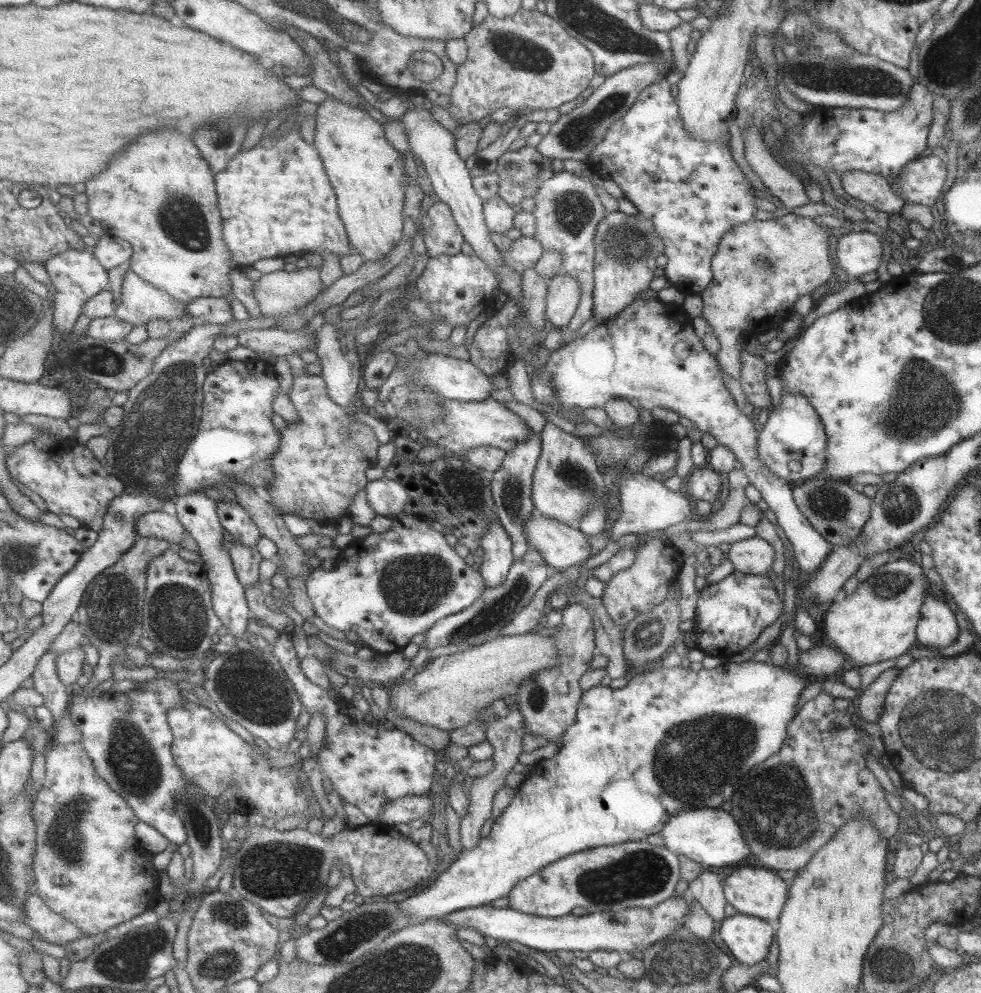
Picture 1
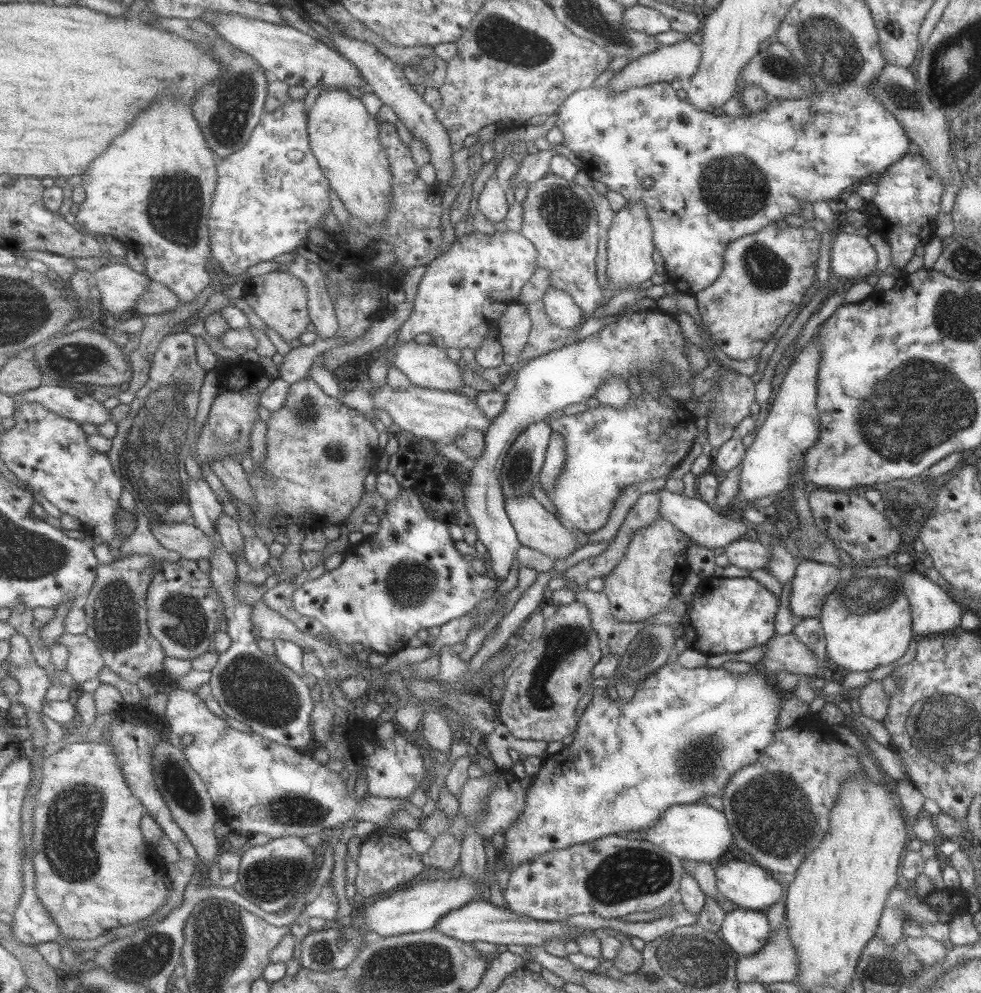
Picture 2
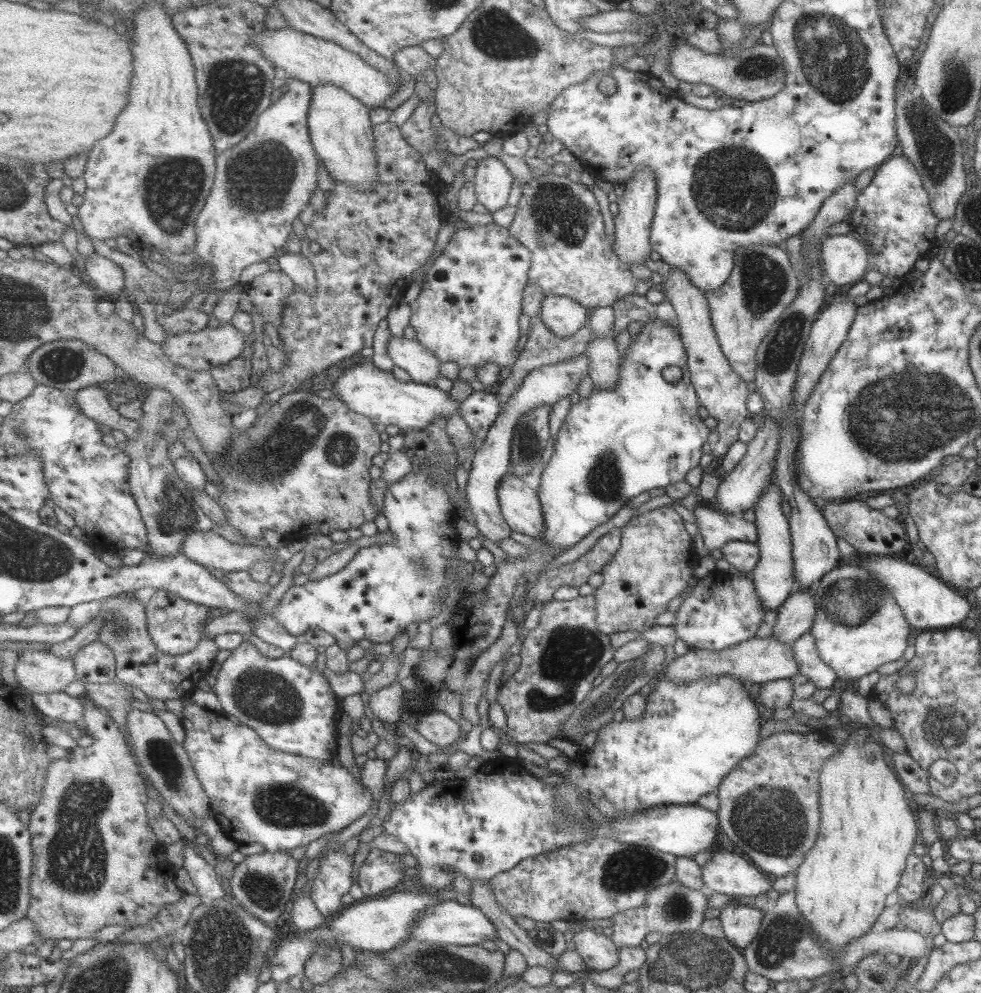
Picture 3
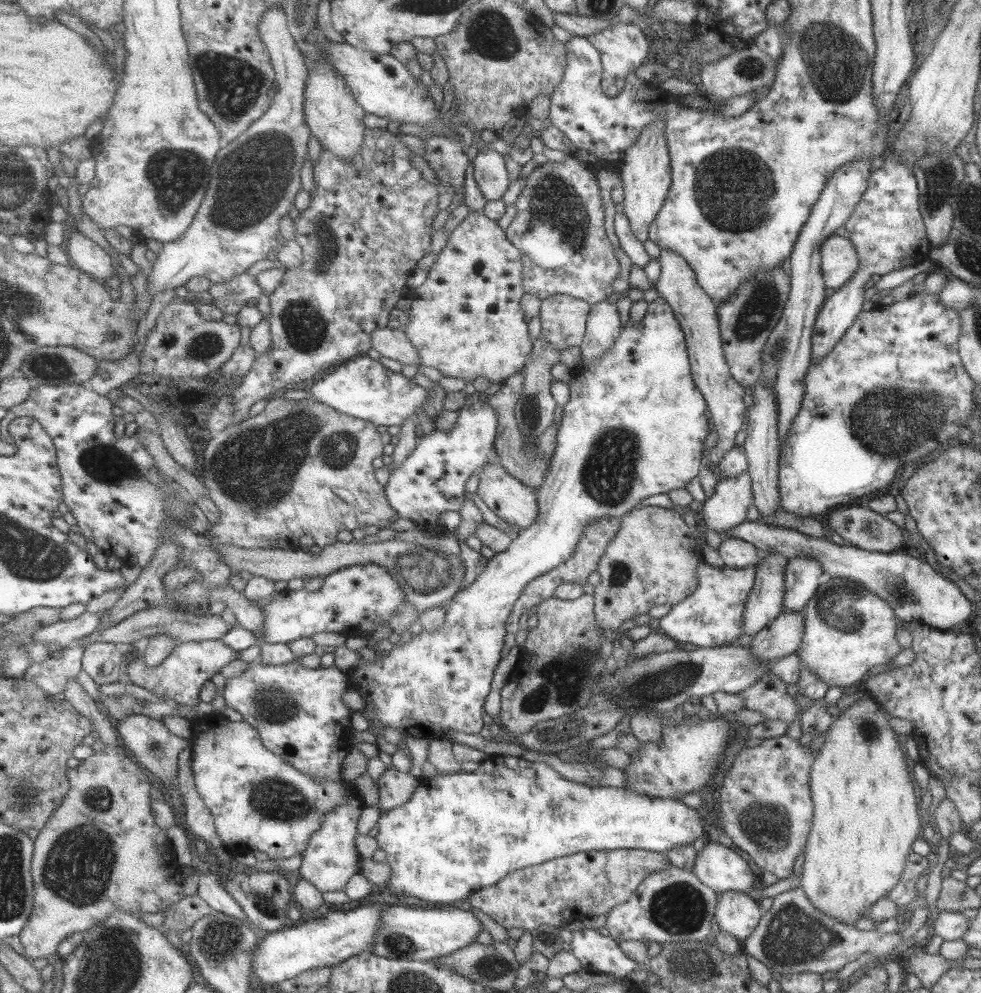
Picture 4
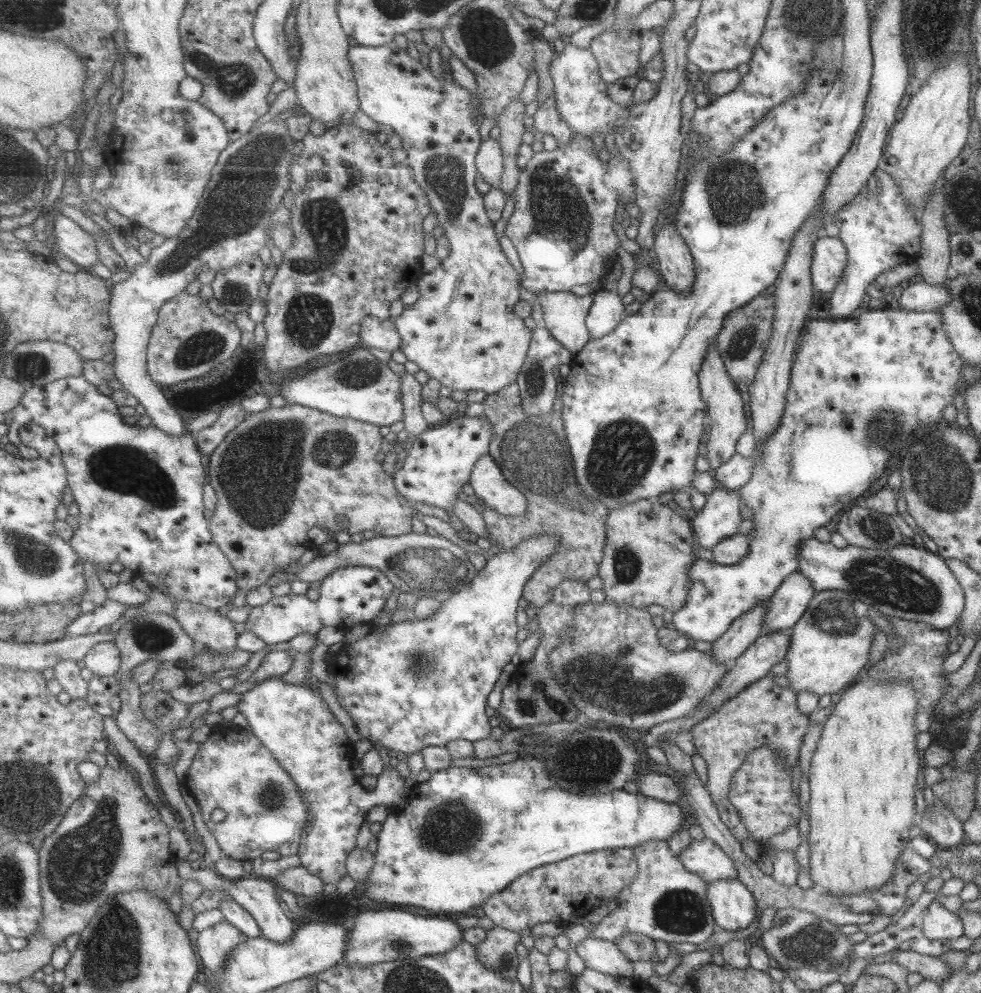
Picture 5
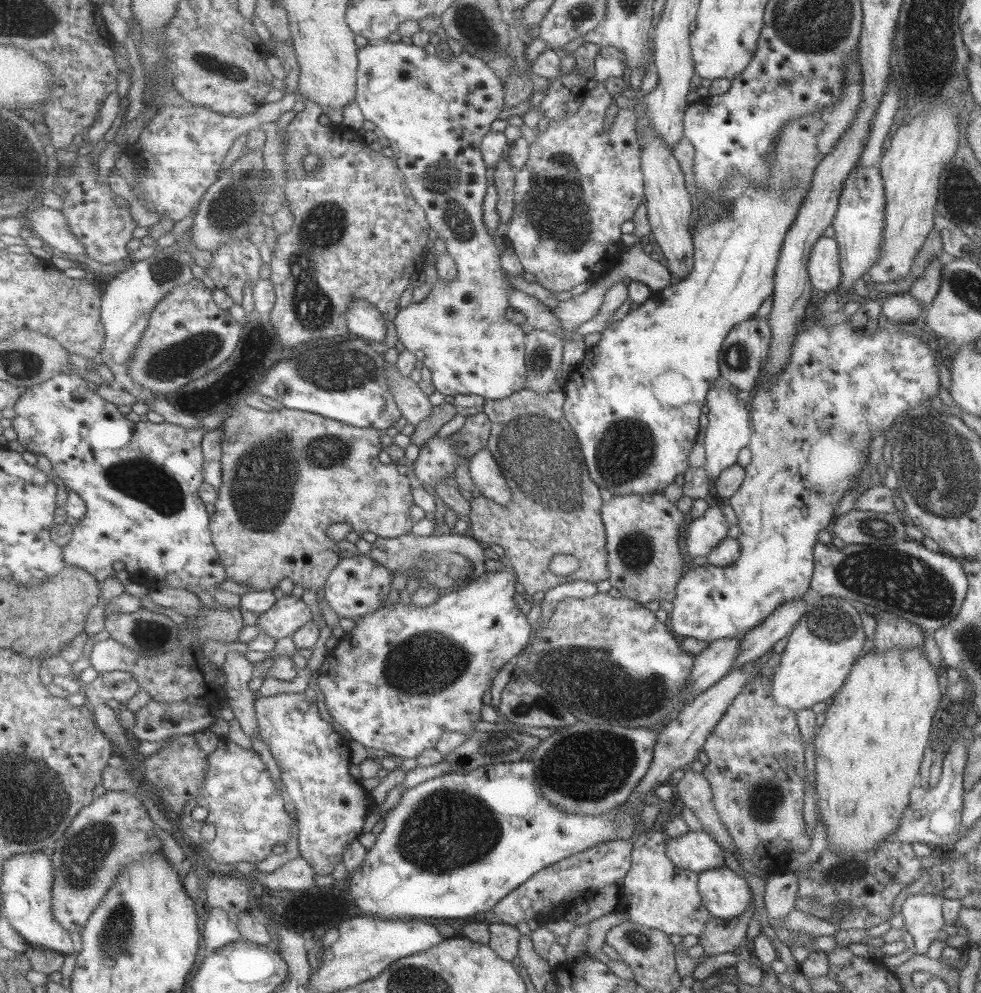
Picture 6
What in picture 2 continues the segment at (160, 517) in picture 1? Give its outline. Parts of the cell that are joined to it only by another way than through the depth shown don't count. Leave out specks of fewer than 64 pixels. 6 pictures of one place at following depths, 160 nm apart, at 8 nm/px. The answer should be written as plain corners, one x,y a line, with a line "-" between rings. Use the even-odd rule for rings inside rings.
152,522
150,525
159,542
169,550
179,552
182,558
194,561
202,558
210,560
210,556
214,553
212,538
194,524

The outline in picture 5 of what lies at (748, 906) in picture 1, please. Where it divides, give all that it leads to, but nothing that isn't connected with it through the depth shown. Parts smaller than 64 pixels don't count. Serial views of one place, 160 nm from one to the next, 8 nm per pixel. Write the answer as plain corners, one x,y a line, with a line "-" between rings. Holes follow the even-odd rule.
705,837
691,840
677,858
685,870
696,874
706,883
738,876
734,862
712,840

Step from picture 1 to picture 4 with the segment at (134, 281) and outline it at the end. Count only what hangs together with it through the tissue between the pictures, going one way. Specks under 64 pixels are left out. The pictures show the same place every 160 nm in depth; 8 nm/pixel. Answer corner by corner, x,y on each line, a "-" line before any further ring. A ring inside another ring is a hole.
72,228
67,251
72,259
72,265
88,272
100,281
109,280
115,276
111,256
93,240

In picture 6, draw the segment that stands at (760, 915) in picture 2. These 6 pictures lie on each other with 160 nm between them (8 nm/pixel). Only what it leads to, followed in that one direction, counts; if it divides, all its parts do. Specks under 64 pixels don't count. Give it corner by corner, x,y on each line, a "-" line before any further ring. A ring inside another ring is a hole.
725,865
697,875
703,906
718,920
733,920
752,906
752,894
745,879

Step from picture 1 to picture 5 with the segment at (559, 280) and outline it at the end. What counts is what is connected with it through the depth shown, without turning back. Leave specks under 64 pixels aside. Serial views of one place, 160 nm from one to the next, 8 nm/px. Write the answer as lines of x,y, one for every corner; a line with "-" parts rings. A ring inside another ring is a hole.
570,291
537,293
546,328
574,355
590,340
584,318
591,306
593,294
593,291
584,296
577,296

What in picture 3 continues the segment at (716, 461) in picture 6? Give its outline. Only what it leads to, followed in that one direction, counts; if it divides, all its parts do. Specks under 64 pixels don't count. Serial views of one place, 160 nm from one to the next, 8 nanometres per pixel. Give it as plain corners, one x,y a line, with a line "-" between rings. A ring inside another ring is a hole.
671,268
669,277
661,285
665,291
664,300
673,307
675,312
678,334
686,352
692,387
698,402
708,412
709,422
714,424
711,454
713,457
722,458
731,444
737,441
741,422
751,417
745,407
750,391
745,385
746,382
733,372
731,365
721,352
702,290
693,286
686,274
678,268

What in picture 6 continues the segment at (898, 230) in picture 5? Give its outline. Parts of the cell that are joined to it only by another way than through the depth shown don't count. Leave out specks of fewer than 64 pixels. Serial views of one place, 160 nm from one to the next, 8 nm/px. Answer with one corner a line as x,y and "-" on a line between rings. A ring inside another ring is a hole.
878,165
858,166
853,168
847,179
843,181
831,227
834,240
839,248
840,282
843,290
851,290
853,282
867,273
879,259
879,249
883,245
883,214
885,200
883,198
883,180

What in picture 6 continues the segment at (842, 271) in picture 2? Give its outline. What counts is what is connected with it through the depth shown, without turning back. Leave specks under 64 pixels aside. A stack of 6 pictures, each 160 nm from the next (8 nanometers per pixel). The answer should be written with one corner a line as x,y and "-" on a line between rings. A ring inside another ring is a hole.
821,236
809,252
807,272
810,285
815,290
829,292
840,282
840,258
837,242
833,237

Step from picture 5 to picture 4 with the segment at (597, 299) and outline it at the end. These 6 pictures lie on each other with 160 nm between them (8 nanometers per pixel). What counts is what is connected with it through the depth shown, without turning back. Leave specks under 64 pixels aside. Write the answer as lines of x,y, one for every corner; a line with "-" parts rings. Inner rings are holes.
605,300
591,304
585,320
585,331
579,351
582,360
596,360
606,350
610,350
620,332
617,309

